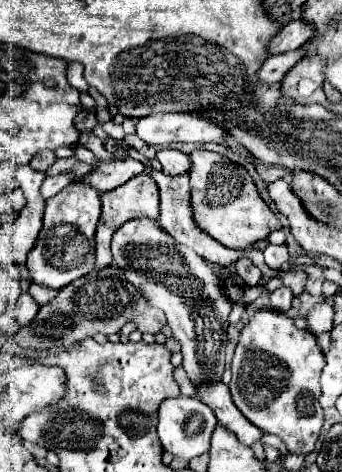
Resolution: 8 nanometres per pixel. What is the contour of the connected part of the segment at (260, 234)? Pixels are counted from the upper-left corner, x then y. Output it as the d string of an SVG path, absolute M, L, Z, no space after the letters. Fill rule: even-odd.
M193 151L191 155L191 209L195 225L205 231L209 237L219 241L229 249L249 249L253 243L267 239L271 231L281 229L281 221L259 197L255 183L245 167L233 163L231 159L211 153L211 151Z

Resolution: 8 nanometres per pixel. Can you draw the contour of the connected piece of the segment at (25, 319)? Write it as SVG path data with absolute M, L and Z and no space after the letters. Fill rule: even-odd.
M29 291L21 293L21 297L19 297L17 305L13 307L13 315L15 315L17 325L19 325L19 327L29 325L29 323L31 323L31 319L35 319L37 311L39 311L39 305L33 301L33 297L29 295Z

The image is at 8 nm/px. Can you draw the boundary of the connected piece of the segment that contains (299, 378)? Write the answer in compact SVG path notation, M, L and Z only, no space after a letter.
M259 311L243 327L235 349L233 379L229 383L233 403L263 433L281 437L291 453L309 455L325 421L319 405L319 375L323 367L325 357L313 333L297 329L283 313Z

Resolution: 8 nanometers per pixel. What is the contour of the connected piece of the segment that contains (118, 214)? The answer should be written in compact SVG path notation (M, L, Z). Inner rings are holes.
M139 173L133 179L129 179L127 183L123 183L121 187L101 193L101 219L97 223L97 265L95 267L107 267L111 263L111 237L115 233L115 229L119 229L123 223L127 223L129 219L139 219L139 217L149 217L149 219L157 219L159 217L159 191L155 187L155 181L147 175L147 173Z

